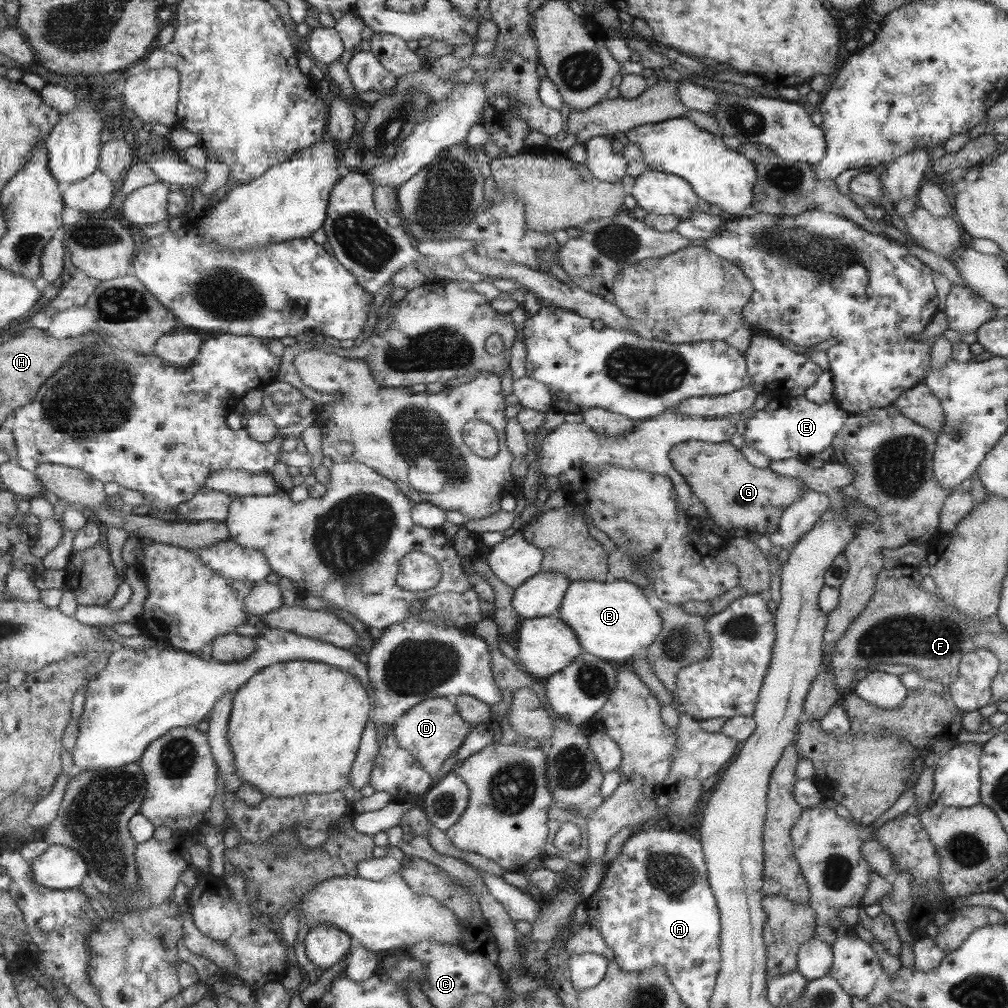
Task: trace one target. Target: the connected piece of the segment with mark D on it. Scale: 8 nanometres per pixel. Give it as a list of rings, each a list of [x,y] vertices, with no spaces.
[[[449,697],[428,698],[399,718],[395,730],[400,745],[413,753],[422,767],[438,778],[445,763],[453,760],[459,749],[469,746],[473,725],[459,714],[455,700]]]

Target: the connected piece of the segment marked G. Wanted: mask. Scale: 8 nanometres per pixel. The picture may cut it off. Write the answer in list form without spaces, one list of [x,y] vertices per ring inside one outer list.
[[[684,440],[674,444],[668,452],[673,469],[689,485],[696,501],[706,507],[706,513],[731,540],[747,537],[749,532],[773,534],[781,513],[797,502],[806,486],[789,477],[777,475],[769,468],[755,468],[729,442],[708,443]]]

